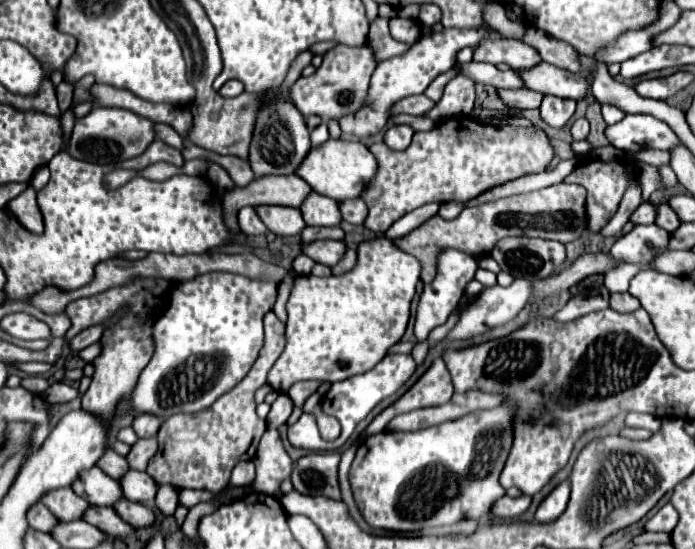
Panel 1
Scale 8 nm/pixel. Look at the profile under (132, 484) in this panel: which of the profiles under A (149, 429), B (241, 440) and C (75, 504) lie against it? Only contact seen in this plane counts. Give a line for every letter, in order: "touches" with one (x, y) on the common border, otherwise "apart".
A: apart
B: touches (151, 478)
C: apart

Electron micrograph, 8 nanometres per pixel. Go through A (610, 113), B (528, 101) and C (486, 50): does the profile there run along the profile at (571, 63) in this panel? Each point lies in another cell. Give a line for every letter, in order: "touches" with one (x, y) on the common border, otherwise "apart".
A: apart
B: apart
C: touches (532, 46)

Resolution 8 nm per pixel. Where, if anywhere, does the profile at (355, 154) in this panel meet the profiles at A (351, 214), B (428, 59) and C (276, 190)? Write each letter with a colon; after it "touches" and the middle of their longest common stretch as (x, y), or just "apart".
A: touches (348, 198)
B: touches (353, 138)
C: touches (304, 180)

